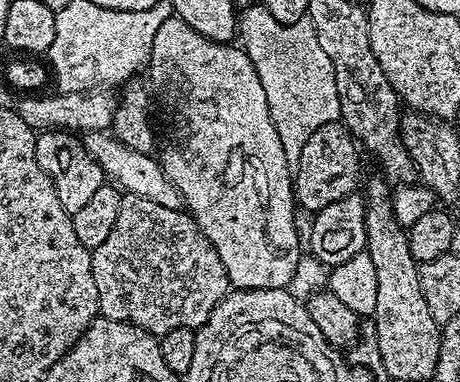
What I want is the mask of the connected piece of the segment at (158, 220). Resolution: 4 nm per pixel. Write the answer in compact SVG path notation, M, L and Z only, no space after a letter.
M124 194L113 230L100 247L91 251L91 272L97 281L99 315L118 323L131 323L156 337L169 329L197 329L209 321L209 313L224 299L229 290L225 265L217 257L217 249L205 237L190 214L183 209L165 209L149 197Z

